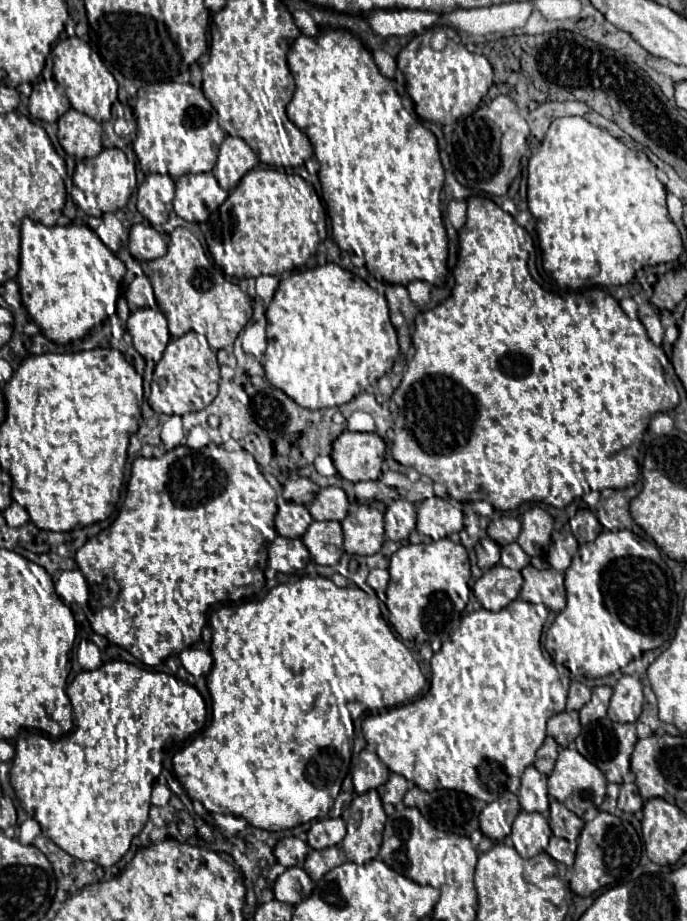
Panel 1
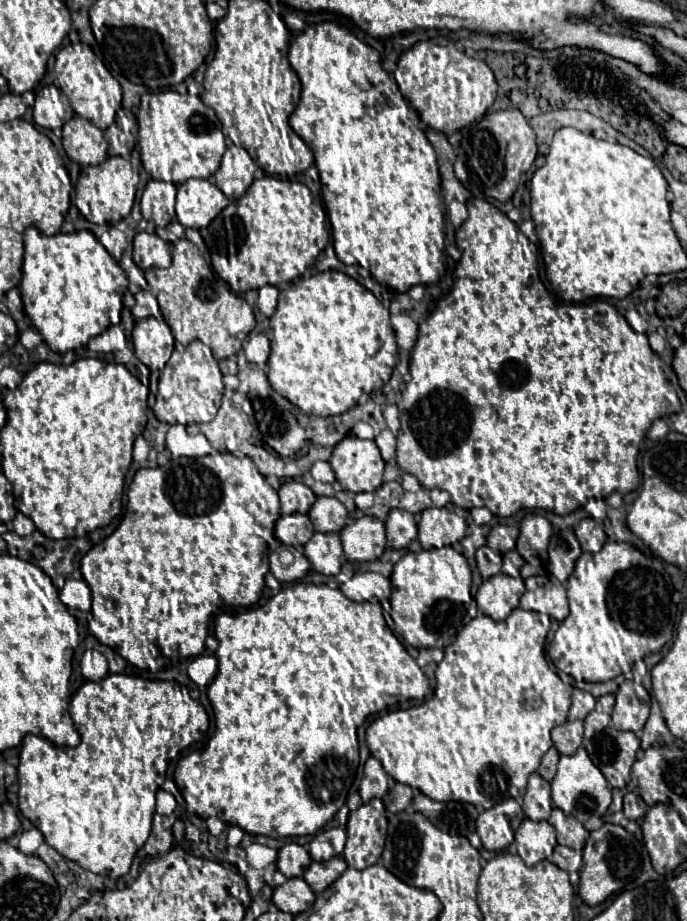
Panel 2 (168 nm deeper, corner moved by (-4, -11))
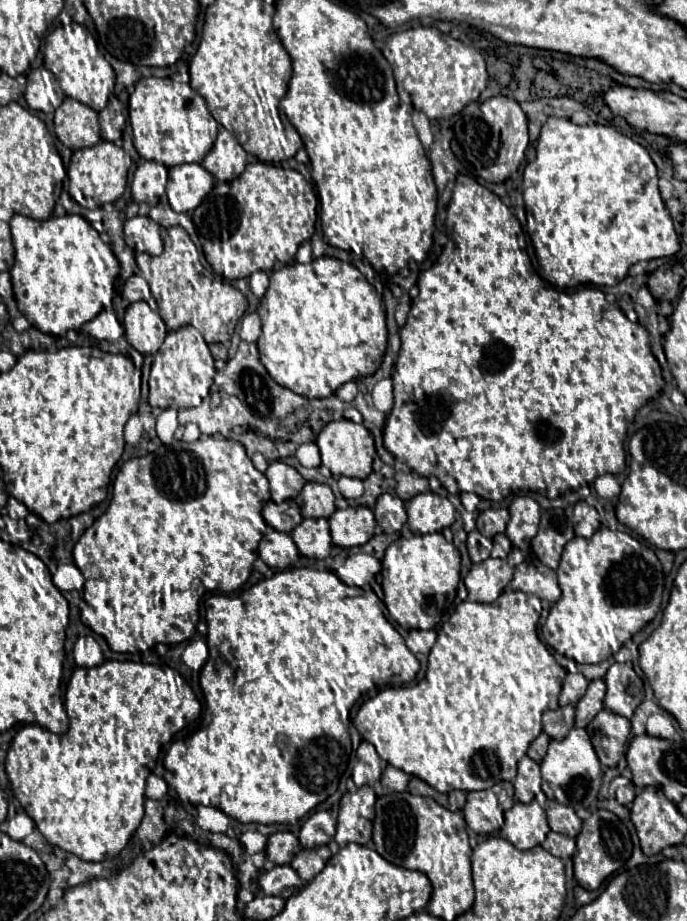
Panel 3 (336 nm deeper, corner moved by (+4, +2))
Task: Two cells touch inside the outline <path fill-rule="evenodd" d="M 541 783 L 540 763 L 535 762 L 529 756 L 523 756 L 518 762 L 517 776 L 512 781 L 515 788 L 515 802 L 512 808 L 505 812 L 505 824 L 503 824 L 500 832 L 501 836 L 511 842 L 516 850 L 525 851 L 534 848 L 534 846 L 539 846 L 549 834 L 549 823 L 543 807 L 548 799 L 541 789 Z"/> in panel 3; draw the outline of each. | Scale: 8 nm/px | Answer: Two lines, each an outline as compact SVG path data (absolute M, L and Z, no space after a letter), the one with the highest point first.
M523 756L518 762L517 776L512 781L515 788L515 800L523 803L536 801L544 806L548 799L541 789L541 783L540 763L535 762L529 756Z
M515 800L512 808L505 812L504 819L500 834L516 850L525 851L539 846L550 831L544 807L536 801L523 803Z

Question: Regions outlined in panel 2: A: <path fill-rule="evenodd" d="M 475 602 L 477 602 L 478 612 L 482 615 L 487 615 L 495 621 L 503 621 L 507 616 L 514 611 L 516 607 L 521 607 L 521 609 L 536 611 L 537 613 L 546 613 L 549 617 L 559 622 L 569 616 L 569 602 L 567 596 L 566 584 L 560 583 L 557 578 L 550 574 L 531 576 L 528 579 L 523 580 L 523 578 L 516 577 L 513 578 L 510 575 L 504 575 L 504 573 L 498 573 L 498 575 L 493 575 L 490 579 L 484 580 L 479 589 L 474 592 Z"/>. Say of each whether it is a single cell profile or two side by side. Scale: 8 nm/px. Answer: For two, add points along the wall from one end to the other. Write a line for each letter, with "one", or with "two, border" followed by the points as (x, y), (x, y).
A: two, border (524, 580), (526, 589), (520, 596), (519, 606)

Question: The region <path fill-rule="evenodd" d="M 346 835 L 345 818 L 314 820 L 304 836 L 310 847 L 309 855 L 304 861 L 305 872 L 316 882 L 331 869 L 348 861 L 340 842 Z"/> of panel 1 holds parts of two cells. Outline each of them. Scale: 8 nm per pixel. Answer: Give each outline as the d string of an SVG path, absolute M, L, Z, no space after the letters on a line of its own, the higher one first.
M329 818L314 820L304 836L310 849L324 850L340 845L346 835L345 818Z
M340 845L331 846L324 850L310 849L309 855L307 855L304 861L304 869L311 880L316 884L324 874L344 864L346 861L348 861L348 859L345 857L345 853Z

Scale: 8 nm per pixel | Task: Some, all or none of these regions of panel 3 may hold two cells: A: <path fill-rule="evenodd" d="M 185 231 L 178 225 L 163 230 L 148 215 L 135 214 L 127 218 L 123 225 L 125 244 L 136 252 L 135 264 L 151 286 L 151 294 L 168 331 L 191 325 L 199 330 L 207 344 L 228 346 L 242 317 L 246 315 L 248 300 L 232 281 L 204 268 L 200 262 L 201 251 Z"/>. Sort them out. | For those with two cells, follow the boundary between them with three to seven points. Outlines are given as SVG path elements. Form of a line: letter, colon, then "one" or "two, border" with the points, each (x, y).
A: two, border (164, 230), (162, 234), (163, 248), (158, 255), (151, 255), (142, 251), (136, 253)

